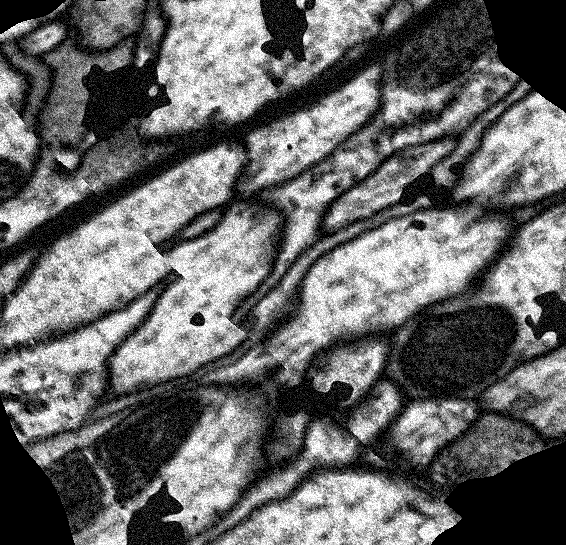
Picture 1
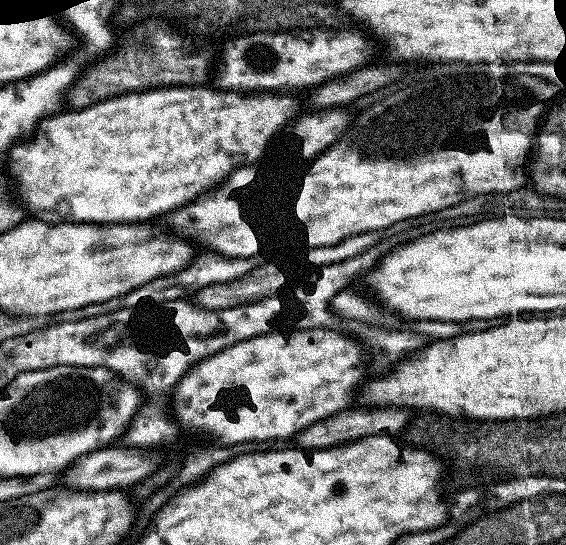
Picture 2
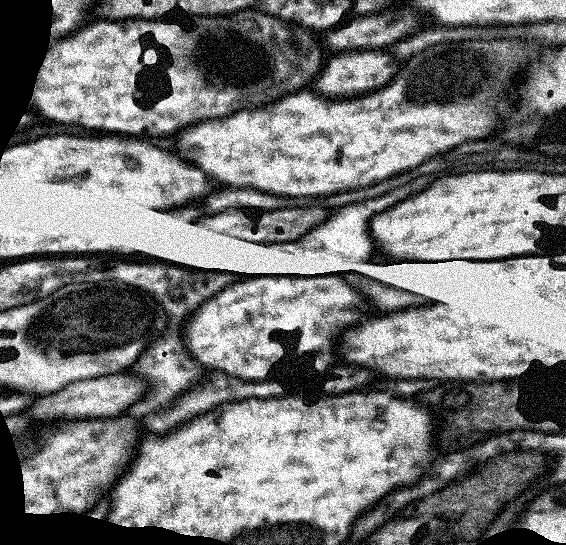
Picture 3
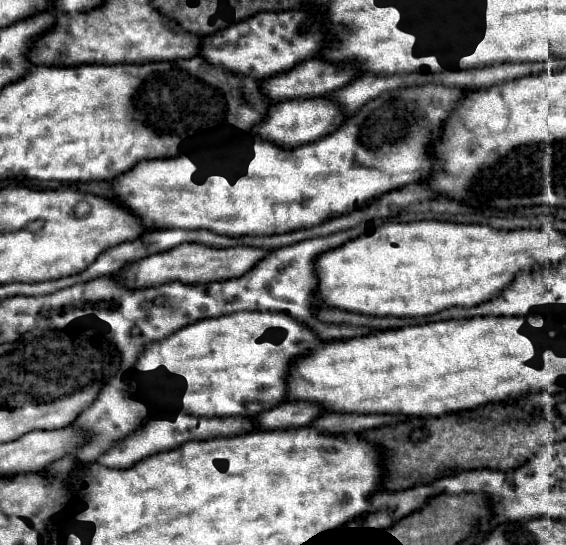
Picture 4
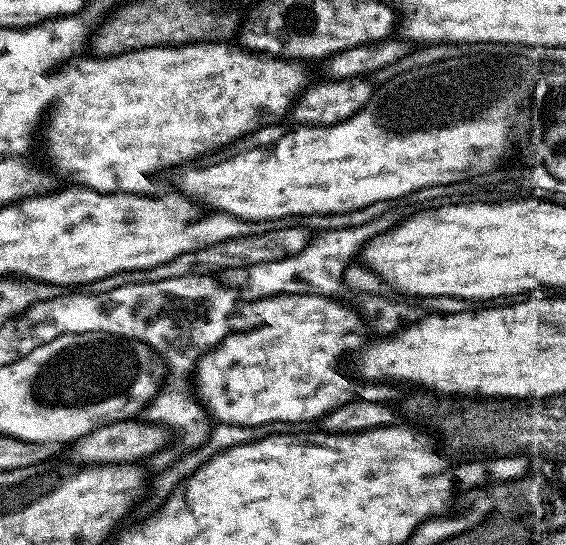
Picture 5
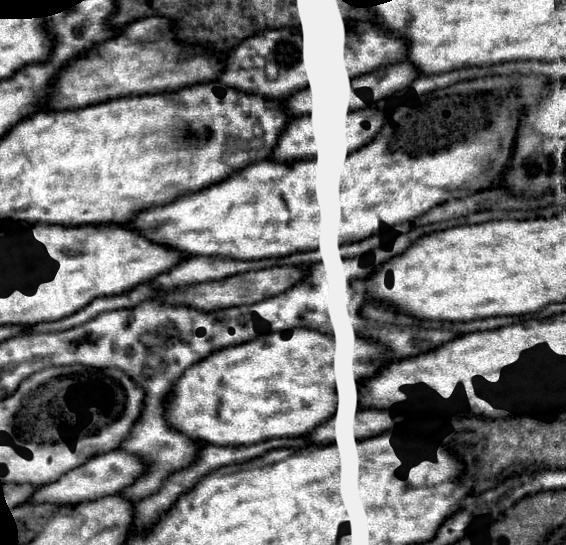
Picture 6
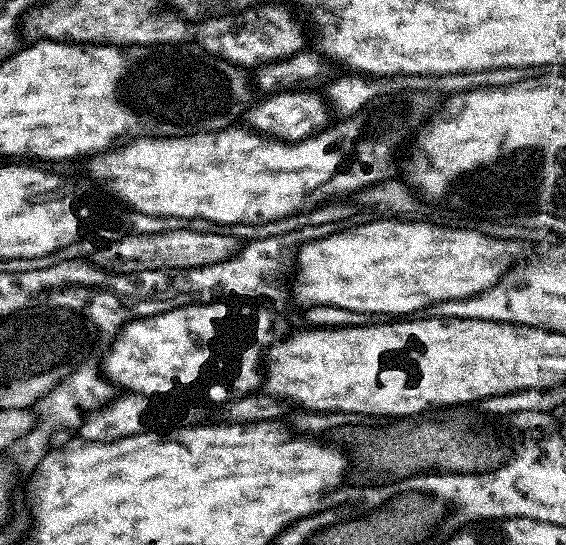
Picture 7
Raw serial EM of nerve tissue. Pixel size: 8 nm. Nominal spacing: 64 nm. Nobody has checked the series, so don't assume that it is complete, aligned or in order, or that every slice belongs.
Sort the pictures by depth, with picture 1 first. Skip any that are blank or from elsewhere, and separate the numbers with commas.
1, 7, 4, 3, 6, 5, 2

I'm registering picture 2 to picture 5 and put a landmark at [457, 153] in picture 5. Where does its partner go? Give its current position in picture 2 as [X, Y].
[424, 180]

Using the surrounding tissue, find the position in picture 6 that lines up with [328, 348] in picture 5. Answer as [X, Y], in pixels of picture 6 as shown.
[366, 375]

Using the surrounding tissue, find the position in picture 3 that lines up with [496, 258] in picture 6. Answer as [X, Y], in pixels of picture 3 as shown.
[517, 200]

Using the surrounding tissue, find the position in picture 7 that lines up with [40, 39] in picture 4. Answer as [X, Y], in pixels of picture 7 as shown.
[49, 15]

